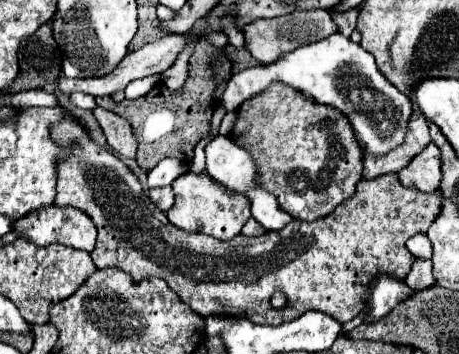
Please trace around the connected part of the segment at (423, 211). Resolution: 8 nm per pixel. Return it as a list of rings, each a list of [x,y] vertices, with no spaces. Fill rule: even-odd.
[[[66,116],[62,122],[54,122],[54,126],[50,126],[50,136],[52,136],[54,142],[58,142],[62,148],[70,148],[70,154],[68,154],[62,162],[58,162],[58,184],[56,184],[56,198],[54,198],[54,204],[56,204],[56,206],[62,206],[62,208],[66,208],[66,206],[78,208],[78,210],[82,210],[84,214],[88,214],[88,216],[94,220],[94,224],[96,224],[96,228],[98,228],[98,242],[96,242],[96,248],[92,250],[90,256],[92,256],[96,268],[112,268],[112,266],[114,266],[114,268],[120,268],[120,270],[124,270],[124,272],[130,272],[136,280],[150,278],[150,276],[158,276],[158,278],[166,280],[168,286],[180,296],[180,300],[186,302],[186,304],[188,304],[196,314],[200,314],[200,316],[210,316],[210,314],[216,314],[216,316],[234,316],[234,318],[240,318],[240,316],[242,316],[242,318],[248,318],[248,320],[254,322],[254,324],[278,326],[278,324],[282,324],[282,322],[292,322],[294,318],[302,316],[302,314],[308,312],[308,310],[320,310],[320,312],[330,314],[332,318],[336,318],[338,322],[344,324],[344,322],[352,320],[356,314],[362,312],[362,308],[364,308],[364,304],[366,304],[366,294],[370,294],[370,292],[368,292],[370,282],[374,282],[374,278],[378,278],[378,274],[390,274],[392,278],[402,278],[402,280],[406,278],[406,274],[410,272],[410,268],[412,268],[412,264],[414,264],[414,256],[408,252],[406,240],[412,238],[414,234],[426,234],[426,230],[430,228],[430,224],[434,222],[434,218],[436,218],[436,216],[440,214],[440,210],[442,210],[442,196],[440,196],[440,190],[426,194],[426,192],[420,192],[418,188],[402,186],[402,184],[398,182],[398,176],[396,176],[396,174],[386,174],[386,176],[380,176],[380,178],[376,178],[376,180],[360,180],[352,198],[348,198],[346,202],[342,202],[342,206],[338,206],[332,214],[328,214],[328,216],[324,216],[324,218],[318,218],[318,220],[314,220],[314,222],[292,220],[286,228],[282,228],[282,230],[278,230],[278,232],[266,232],[264,236],[258,236],[258,238],[248,238],[248,236],[238,234],[238,236],[234,236],[234,238],[230,238],[230,240],[218,240],[218,238],[206,236],[206,234],[202,234],[202,232],[188,234],[188,232],[184,232],[184,230],[172,226],[172,224],[168,222],[166,214],[164,214],[162,210],[158,210],[158,208],[150,202],[150,198],[144,194],[142,184],[140,184],[138,178],[132,174],[132,170],[130,170],[118,156],[114,156],[112,152],[108,152],[106,148],[102,148],[100,144],[96,144],[96,142],[88,136],[88,132],[78,124],[78,120]],[[274,292],[284,292],[284,294],[288,296],[286,308],[276,310],[276,308],[270,306],[270,296],[272,296]]]

